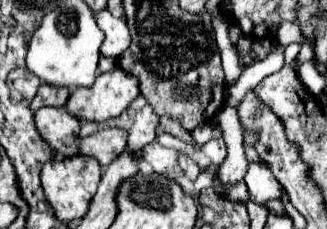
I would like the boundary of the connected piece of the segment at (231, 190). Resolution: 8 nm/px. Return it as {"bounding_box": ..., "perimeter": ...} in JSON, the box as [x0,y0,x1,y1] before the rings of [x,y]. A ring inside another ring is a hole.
{"bounding_box":[213,173,249,203],"perimeter":[[[217,173],[213,175],[213,189],[219,197],[223,199],[229,199],[229,201],[241,201],[241,203],[247,203],[249,201],[249,189],[247,185],[241,181],[241,183],[235,183],[235,185],[223,185],[219,179],[217,179]]]}

